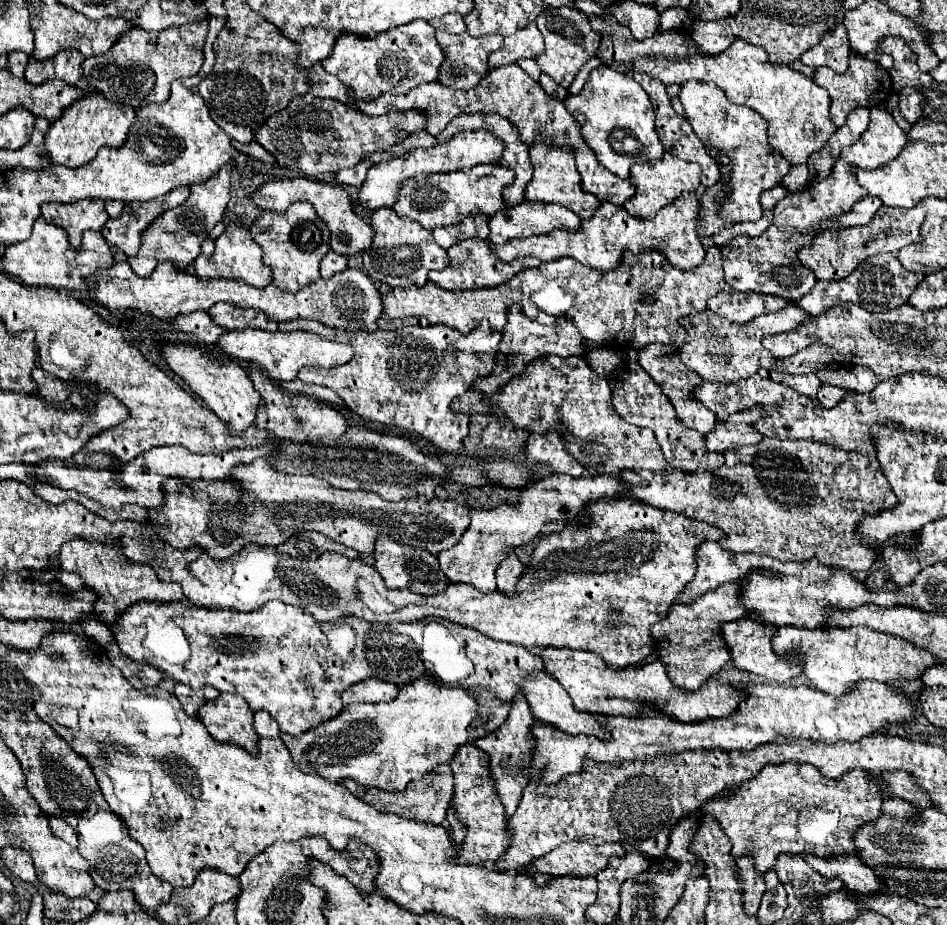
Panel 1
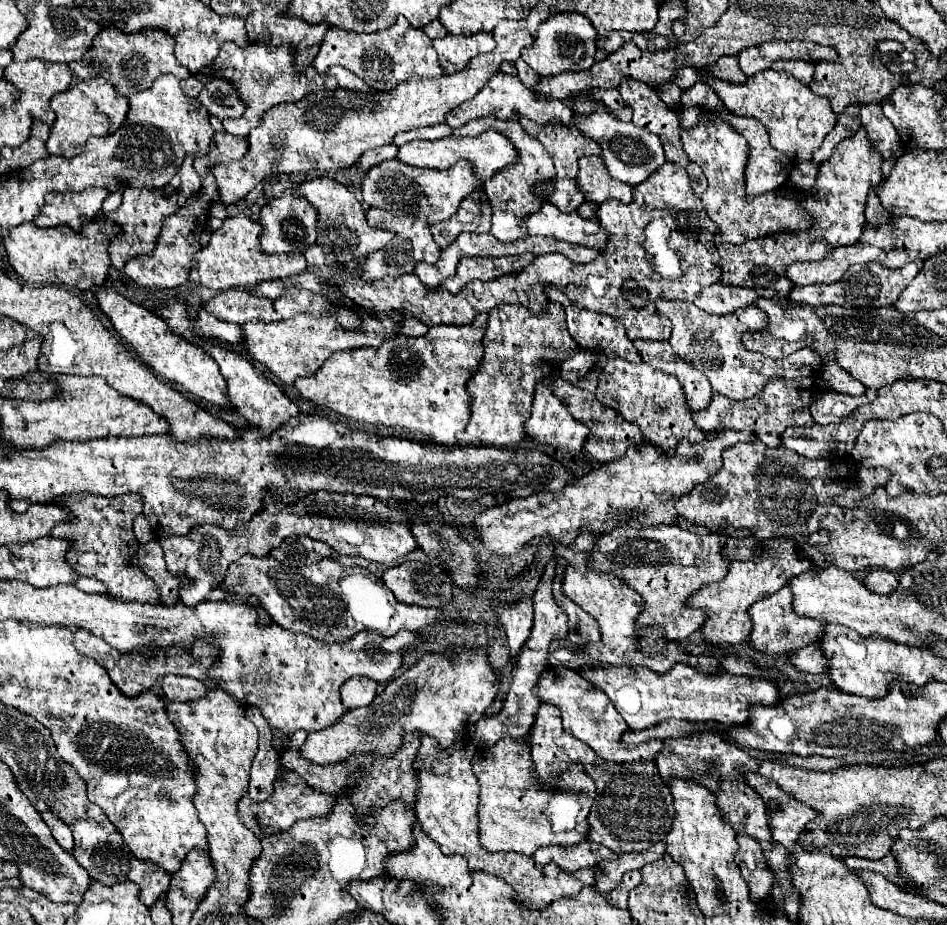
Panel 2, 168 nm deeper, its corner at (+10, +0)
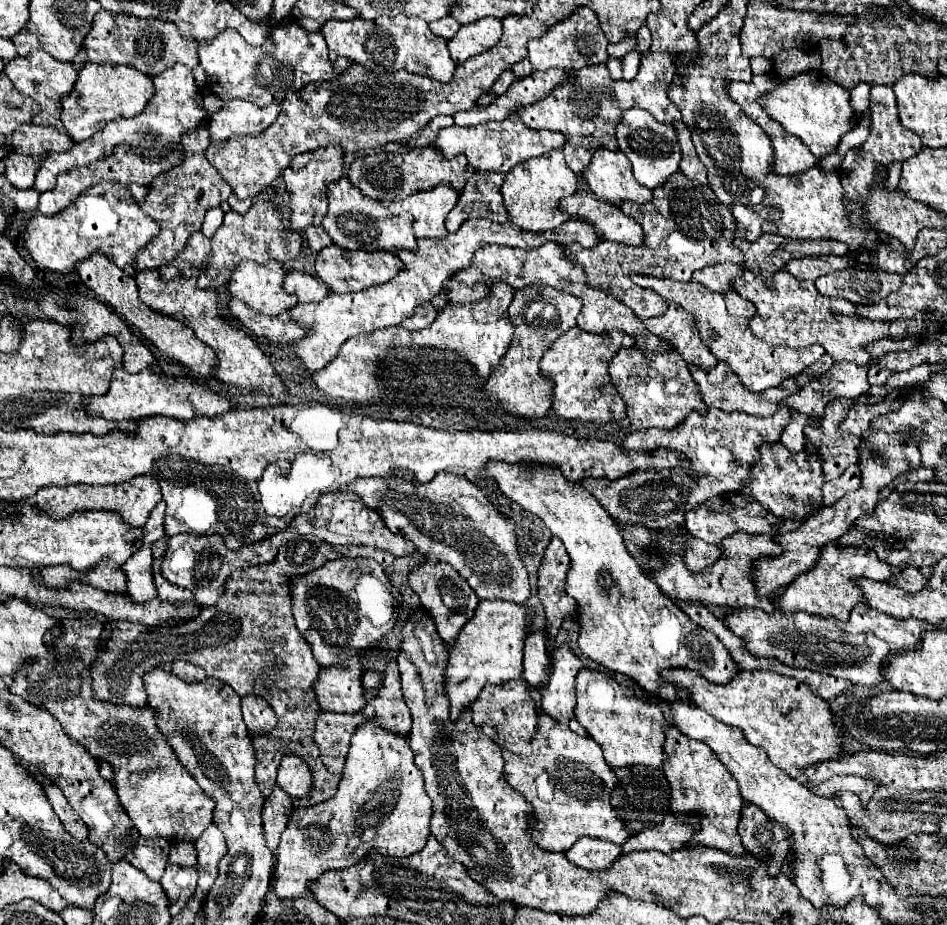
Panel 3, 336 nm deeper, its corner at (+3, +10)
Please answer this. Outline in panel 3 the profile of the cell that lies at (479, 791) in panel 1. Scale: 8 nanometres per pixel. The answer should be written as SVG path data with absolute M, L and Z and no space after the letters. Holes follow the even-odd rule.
M538 712L538 730L530 744L532 744L532 754L526 758L502 748L502 758L504 758L502 780L514 790L518 790L526 798L526 802L530 802L530 806L534 808L534 812L530 814L530 836L536 840L536 844L552 852L556 850L566 852L582 836L624 844L630 832L626 832L624 822L612 812L610 790L618 780L610 770L610 766L604 762L602 748L590 736L578 736L566 724L554 722L550 716L542 712Z

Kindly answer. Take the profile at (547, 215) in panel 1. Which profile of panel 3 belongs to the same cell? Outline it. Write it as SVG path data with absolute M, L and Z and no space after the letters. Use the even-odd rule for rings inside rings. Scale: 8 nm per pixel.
M572 194L560 200L558 210L574 220L590 224L604 236L604 240L636 246L642 244L640 224L634 218L622 214L620 208L612 202L594 198L592 194Z

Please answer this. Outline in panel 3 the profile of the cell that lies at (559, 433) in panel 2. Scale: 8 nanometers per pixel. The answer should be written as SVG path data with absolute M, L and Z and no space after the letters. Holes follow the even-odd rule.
M578 326L570 328L562 338L554 342L554 346L542 356L540 370L544 378L550 378L552 382L552 410L564 418L564 420L582 420L582 422L620 422L626 418L626 406L620 396L602 396L598 386L610 384L608 376L608 362L614 358L614 354L624 348L632 346L634 340L624 332L584 332Z

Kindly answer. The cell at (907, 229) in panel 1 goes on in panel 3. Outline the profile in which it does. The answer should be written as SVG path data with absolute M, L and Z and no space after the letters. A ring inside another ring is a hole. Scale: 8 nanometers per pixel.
M810 256L810 258L800 258L800 260L790 260L786 264L786 270L800 280L816 280L828 272L832 272L828 256Z

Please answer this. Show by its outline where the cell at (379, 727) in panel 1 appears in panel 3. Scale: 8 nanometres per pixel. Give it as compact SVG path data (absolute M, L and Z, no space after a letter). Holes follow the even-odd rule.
M482 600L456 638L454 646L448 646L448 666L444 674L444 690L450 700L450 718L456 718L466 710L480 690L488 684L502 684L522 676L522 646L528 634L528 626L534 612L526 606L506 600Z

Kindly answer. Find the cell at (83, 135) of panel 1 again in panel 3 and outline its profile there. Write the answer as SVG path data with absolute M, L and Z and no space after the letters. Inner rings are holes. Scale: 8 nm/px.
M86 62L78 74L74 90L62 100L62 124L72 138L72 142L88 140L94 132L102 130L106 122L116 118L132 118L144 110L146 102L154 94L152 80L130 68L130 66L110 66Z

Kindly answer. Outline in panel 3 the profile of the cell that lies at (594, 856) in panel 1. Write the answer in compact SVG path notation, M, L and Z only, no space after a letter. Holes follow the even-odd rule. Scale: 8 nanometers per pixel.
M580 838L570 850L566 850L566 858L584 870L610 868L620 854L622 846L614 842L602 842L598 838Z

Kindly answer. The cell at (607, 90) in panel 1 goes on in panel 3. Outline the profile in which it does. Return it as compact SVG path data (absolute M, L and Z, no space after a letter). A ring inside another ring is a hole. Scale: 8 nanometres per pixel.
M630 108L630 110L626 110L626 114L622 114L622 122L618 122L616 138L618 138L618 148L630 160L634 178L640 184L644 184L648 188L656 188L656 186L664 184L666 178L678 170L680 146L678 146L672 124L658 122L656 118L652 118L650 114L646 114L640 108Z

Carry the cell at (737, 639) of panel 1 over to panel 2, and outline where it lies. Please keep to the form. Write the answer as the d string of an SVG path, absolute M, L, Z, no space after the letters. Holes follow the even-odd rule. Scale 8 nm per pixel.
M789 586L781 588L779 592L775 592L773 596L767 596L759 602L755 602L749 608L749 616L753 620L753 630L751 630L751 644L755 646L755 650L765 652L765 654L777 654L777 656L787 656L791 654L795 648L803 648L805 644L809 644L809 636L813 640L823 638L825 632L825 622L819 620L811 620L807 616L799 616L793 610L793 594L789 590Z

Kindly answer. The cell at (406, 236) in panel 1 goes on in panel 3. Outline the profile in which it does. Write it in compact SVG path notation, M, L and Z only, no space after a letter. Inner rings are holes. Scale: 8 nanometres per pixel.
M438 186L413 194L409 198L414 199L414 236L430 240L444 238L448 234L444 228L444 218L454 208L458 192L450 186Z

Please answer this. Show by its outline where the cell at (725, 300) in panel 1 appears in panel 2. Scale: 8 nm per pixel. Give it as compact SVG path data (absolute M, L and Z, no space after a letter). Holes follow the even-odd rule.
M711 284L709 288L703 288L697 298L695 298L695 306L709 312L709 314L727 314L727 312L735 312L735 308L747 308L753 304L755 300L755 292L751 292L749 288L735 288L735 286L727 286L727 284Z

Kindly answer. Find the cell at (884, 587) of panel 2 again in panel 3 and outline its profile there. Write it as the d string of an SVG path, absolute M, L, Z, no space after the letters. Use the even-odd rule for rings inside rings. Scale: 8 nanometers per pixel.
M906 568L906 570L900 570L898 574L894 574L894 582L898 588L906 590L906 592L918 592L926 586L926 578L920 574L918 568Z

